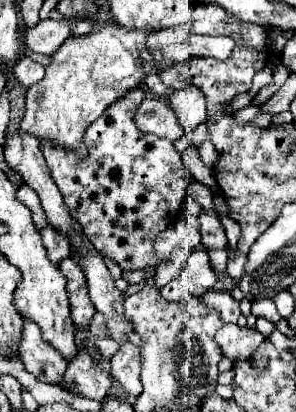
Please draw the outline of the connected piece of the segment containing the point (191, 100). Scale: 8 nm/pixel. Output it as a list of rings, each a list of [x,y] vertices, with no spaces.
[[[187,85],[185,89],[175,91],[173,95],[167,97],[171,109],[177,115],[179,125],[183,127],[185,133],[193,131],[197,125],[205,123],[205,115],[207,115],[207,99],[205,95],[201,95],[201,89],[195,85]]]

